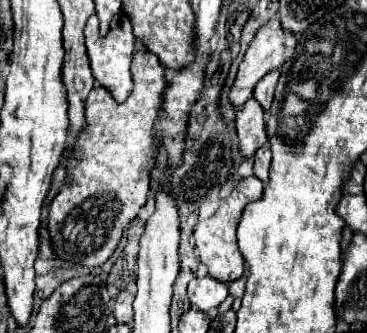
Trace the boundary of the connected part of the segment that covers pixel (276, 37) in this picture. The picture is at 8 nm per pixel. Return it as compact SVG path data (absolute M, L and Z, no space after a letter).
M271 18L271 20L255 34L255 38L251 40L251 44L249 44L245 56L243 56L243 62L239 64L237 78L235 78L235 82L233 82L231 90L229 90L229 100L231 100L231 104L233 104L235 108L243 106L243 104L251 98L255 84L257 84L265 74L269 74L271 70L277 70L279 66L283 66L283 64L293 56L293 52L295 52L295 38L293 38L293 34L283 32L283 28L281 28L281 24L279 24L279 18Z

